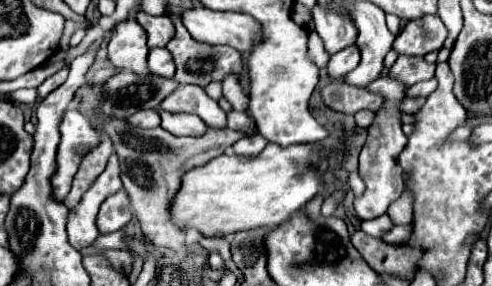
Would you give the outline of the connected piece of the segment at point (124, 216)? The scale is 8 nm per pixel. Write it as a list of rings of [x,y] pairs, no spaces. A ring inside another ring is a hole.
[[[120,189],[108,199],[104,199],[104,203],[100,205],[96,225],[100,233],[112,233],[112,231],[122,229],[130,219],[132,219],[130,199],[128,199],[128,193]]]

